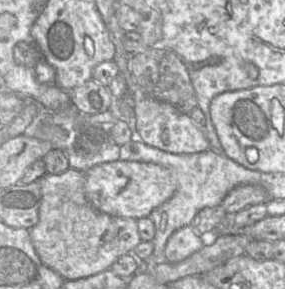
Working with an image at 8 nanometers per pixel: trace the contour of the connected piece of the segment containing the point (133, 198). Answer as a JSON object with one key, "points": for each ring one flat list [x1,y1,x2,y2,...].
{"points":[[113,161,93,166,85,173,85,197,97,210,121,218,148,217,174,194,177,180,158,164,137,161]]}

